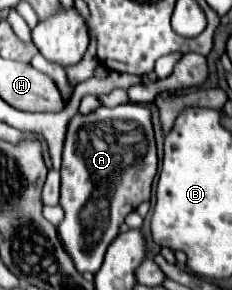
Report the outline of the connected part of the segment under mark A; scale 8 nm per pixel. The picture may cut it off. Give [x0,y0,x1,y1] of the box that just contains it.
[57,103,157,273]

